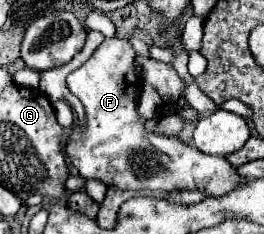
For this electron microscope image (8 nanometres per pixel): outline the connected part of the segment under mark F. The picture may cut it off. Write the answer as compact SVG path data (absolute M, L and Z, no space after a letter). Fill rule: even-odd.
M105 39L89 61L67 77L69 91L79 97L87 115L85 129L71 131L65 147L79 175L85 179L101 179L105 185L115 183L115 187L121 189L203 189L213 197L245 183L223 157L205 155L199 149L183 145L177 137L161 137L145 131L145 121L137 115L143 83L135 77L133 59L135 51L129 41Z

